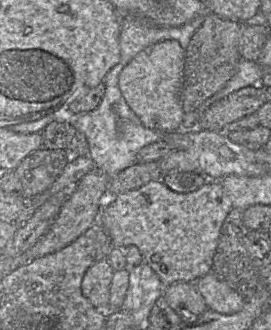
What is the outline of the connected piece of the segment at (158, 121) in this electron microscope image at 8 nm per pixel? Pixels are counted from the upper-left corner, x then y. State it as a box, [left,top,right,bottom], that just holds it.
[119,40,185,133]

